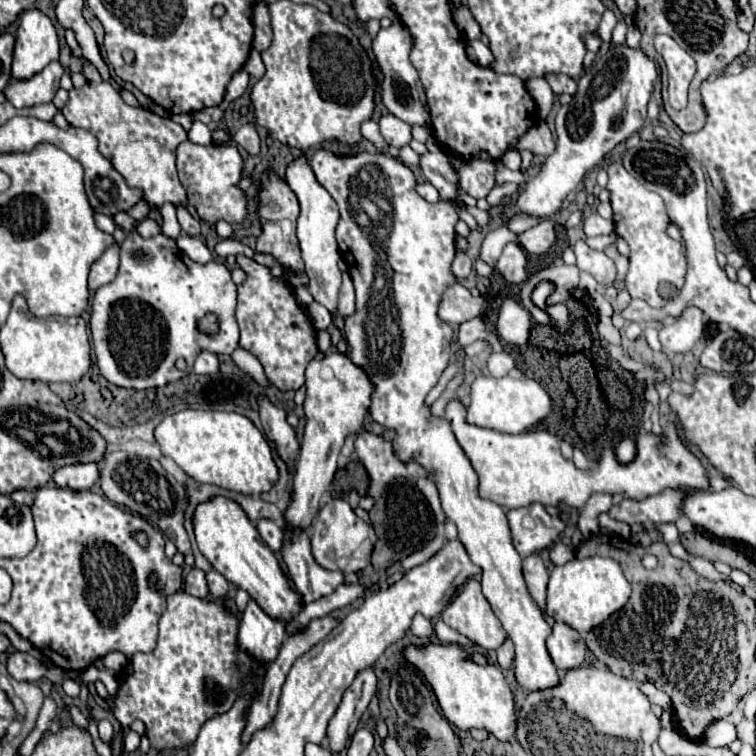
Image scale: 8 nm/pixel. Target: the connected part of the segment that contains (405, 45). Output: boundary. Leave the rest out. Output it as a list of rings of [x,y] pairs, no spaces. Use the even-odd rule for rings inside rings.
[[[395,20],[389,28],[381,28],[377,38],[373,40],[373,52],[375,52],[375,58],[383,70],[383,102],[387,106],[387,110],[391,114],[395,114],[397,118],[401,118],[403,122],[407,124],[419,124],[419,126],[427,126],[429,128],[429,122],[431,122],[431,116],[427,112],[427,106],[425,106],[425,94],[423,94],[423,88],[421,88],[421,82],[419,82],[419,76],[417,76],[417,70],[413,68],[411,60],[409,60],[409,52],[411,52],[411,46],[413,46],[413,38],[409,38],[409,30],[399,22]]]

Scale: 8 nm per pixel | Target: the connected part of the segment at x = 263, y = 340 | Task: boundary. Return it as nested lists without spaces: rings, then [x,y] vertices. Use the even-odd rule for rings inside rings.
[[[237,256],[237,264],[247,274],[245,282],[237,288],[239,302],[235,316],[241,328],[239,346],[259,358],[265,368],[265,376],[279,390],[297,390],[305,384],[305,368],[317,354],[311,320],[305,308],[295,302],[295,296],[283,278],[273,278],[265,266],[247,256]]]

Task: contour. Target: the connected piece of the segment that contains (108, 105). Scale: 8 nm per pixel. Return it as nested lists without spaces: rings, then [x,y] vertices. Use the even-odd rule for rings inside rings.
[[[103,78],[101,84],[87,82],[81,88],[73,88],[67,106],[61,110],[63,116],[71,126],[85,128],[97,136],[99,152],[125,178],[127,186],[143,190],[143,200],[151,210],[159,210],[165,202],[171,202],[175,208],[187,206],[187,192],[175,170],[175,150],[187,140],[187,132],[171,118],[161,118],[141,106],[133,108],[125,104],[107,80]]]

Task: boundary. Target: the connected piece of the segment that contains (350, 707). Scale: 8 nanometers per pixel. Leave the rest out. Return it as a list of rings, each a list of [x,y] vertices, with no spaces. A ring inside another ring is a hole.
[[[367,668],[367,670],[361,670],[355,676],[353,684],[345,690],[343,700],[327,728],[327,740],[329,740],[331,752],[341,752],[343,748],[347,748],[347,744],[351,742],[351,736],[357,730],[357,722],[363,710],[367,710],[371,698],[375,696],[375,686],[377,686],[377,676],[373,668]]]

